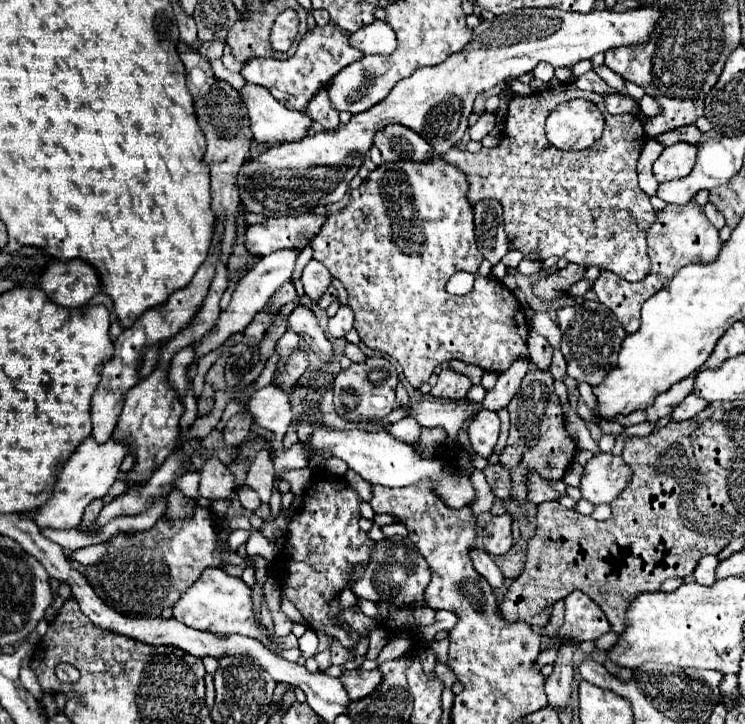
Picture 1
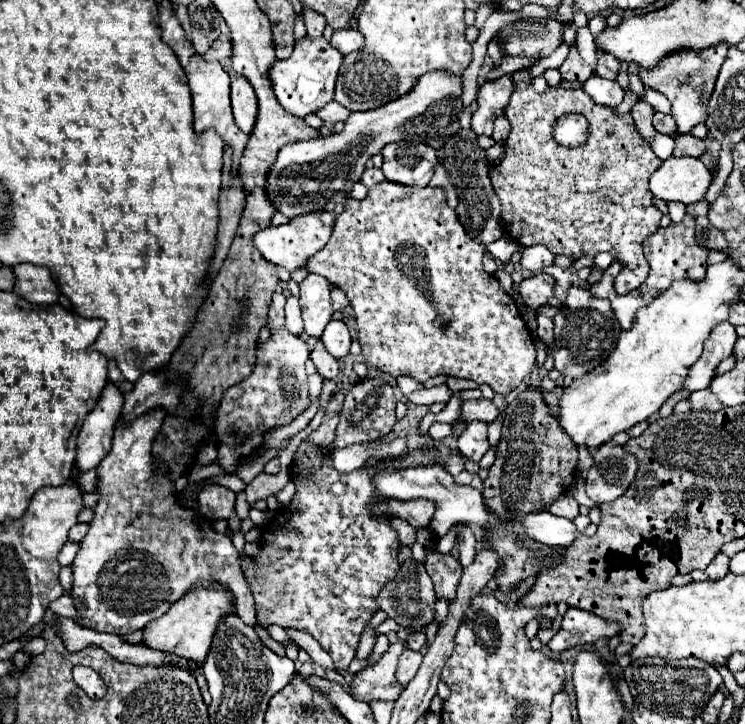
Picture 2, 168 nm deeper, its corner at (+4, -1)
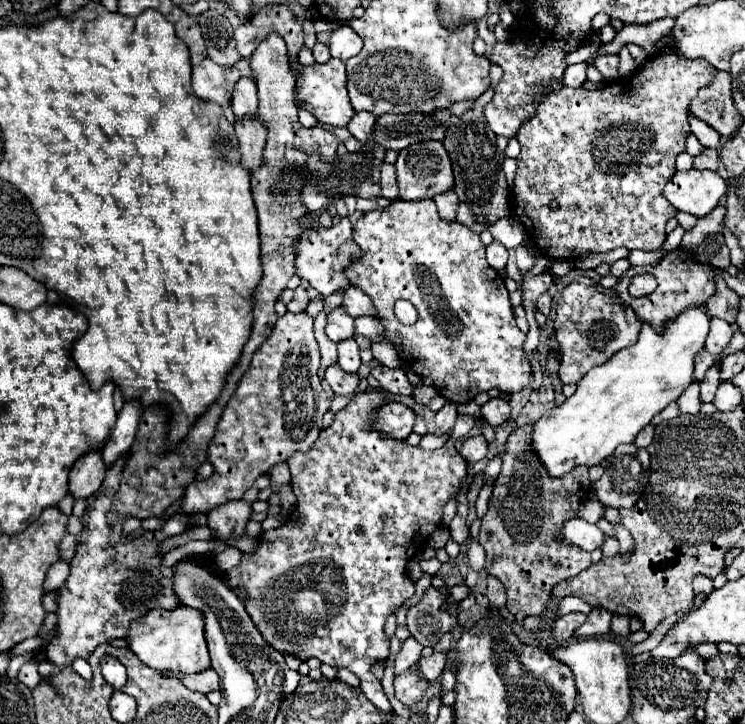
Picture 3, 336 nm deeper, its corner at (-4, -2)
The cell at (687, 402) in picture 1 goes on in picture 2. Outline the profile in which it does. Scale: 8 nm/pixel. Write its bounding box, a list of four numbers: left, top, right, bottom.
[689,388,723,412]

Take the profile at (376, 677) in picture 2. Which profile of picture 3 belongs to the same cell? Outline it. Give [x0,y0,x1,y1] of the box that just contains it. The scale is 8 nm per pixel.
[395,671,429,707]

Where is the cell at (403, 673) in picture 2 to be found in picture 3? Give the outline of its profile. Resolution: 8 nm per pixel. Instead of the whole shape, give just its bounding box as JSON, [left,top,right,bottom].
[419,653,447,682]

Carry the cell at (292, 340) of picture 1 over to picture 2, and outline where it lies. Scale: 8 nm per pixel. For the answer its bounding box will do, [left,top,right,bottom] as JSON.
[285,296,303,334]

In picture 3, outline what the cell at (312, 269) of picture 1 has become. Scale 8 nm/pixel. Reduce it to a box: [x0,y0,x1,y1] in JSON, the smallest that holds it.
[325,307,353,341]

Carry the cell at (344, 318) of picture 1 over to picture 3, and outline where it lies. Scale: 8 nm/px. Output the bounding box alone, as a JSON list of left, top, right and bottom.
[337,337,361,371]

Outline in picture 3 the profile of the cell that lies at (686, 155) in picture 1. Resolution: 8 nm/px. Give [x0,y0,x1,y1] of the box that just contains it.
[665,169,727,217]

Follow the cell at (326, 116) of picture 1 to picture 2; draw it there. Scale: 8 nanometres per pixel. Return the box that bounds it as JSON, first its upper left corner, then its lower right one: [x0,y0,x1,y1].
[317,102,351,124]

